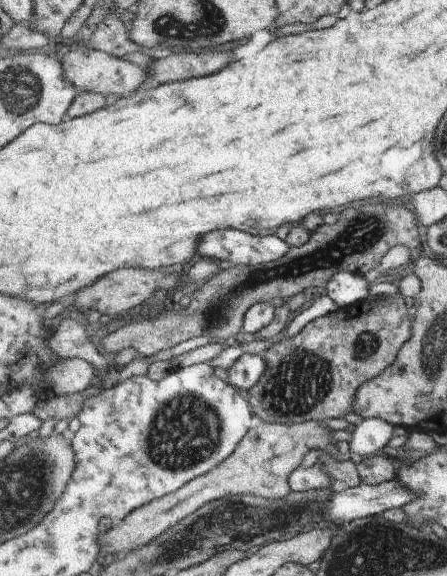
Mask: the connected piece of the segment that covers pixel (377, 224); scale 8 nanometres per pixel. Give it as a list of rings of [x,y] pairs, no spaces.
[[[362,203],[359,206],[351,206],[344,211],[340,211],[337,216],[338,221],[334,224],[324,224],[313,232],[312,238],[300,247],[290,247],[287,254],[279,260],[270,263],[261,263],[258,265],[235,266],[229,268],[217,276],[213,275],[211,280],[197,290],[195,300],[191,300],[188,307],[181,309],[180,306],[168,305],[160,313],[153,316],[145,316],[143,319],[138,319],[119,327],[116,331],[109,333],[101,339],[101,350],[107,352],[121,352],[125,348],[134,348],[143,357],[153,356],[161,350],[173,348],[189,338],[199,338],[199,336],[211,336],[213,339],[227,339],[229,341],[242,332],[244,327],[243,322],[245,315],[253,305],[257,303],[269,303],[275,298],[286,300],[289,296],[295,296],[307,288],[319,288],[319,286],[327,287],[328,283],[341,271],[349,271],[357,274],[367,274],[371,272],[371,268],[377,268],[381,264],[381,260],[385,258],[385,254],[397,246],[402,244],[409,250],[417,248],[419,245],[424,245],[421,240],[421,226],[413,209],[405,208],[405,206],[391,205],[387,203],[368,204]]]

